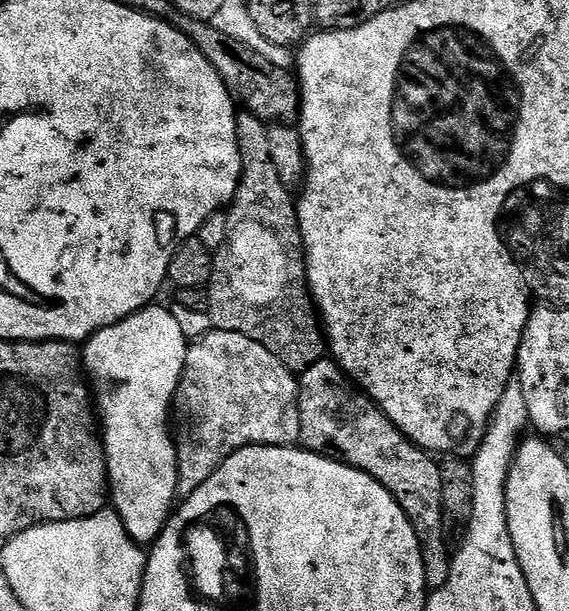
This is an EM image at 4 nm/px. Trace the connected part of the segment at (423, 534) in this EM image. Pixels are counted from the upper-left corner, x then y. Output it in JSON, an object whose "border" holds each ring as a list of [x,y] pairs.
{"border":[[[331,358],[319,359],[314,365],[310,365],[299,376],[300,400],[300,441],[299,446],[306,451],[312,451],[315,455],[325,455],[327,459],[337,459],[339,463],[345,463],[348,467],[358,469],[374,481],[378,481],[398,501],[398,505],[406,513],[406,517],[414,525],[414,533],[420,542],[420,552],[424,558],[424,572],[428,582],[429,592],[436,591],[442,585],[446,585],[446,577],[450,577],[452,560],[450,558],[449,540],[444,538],[444,526],[442,525],[442,473],[440,463],[429,452],[421,449],[417,443],[410,442],[400,430],[393,425],[390,417],[382,413],[382,409],[369,395],[364,394]]]}

